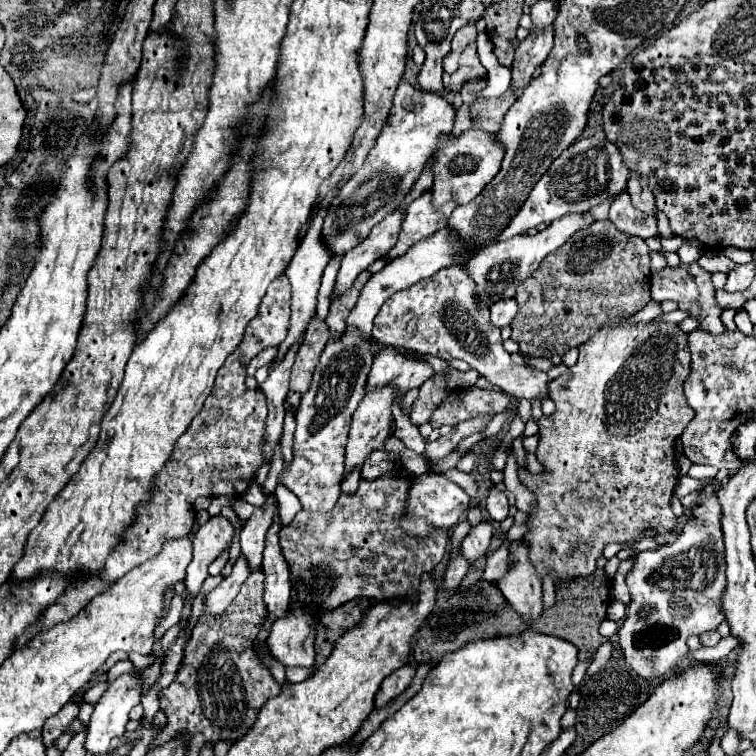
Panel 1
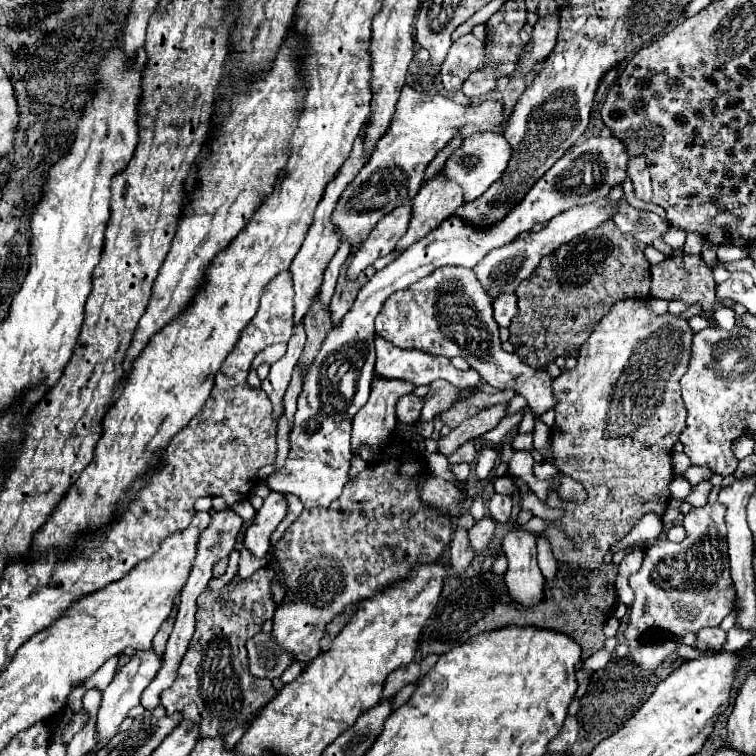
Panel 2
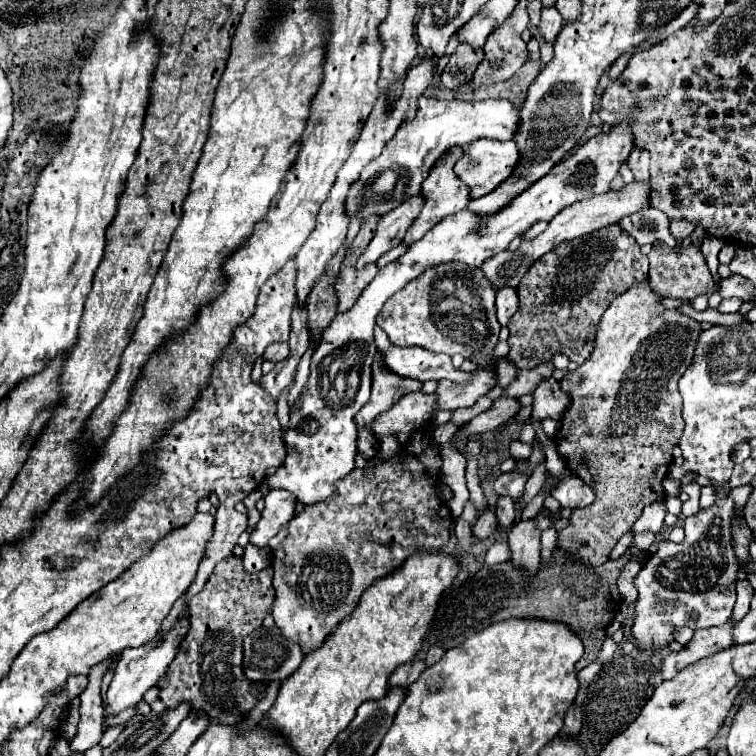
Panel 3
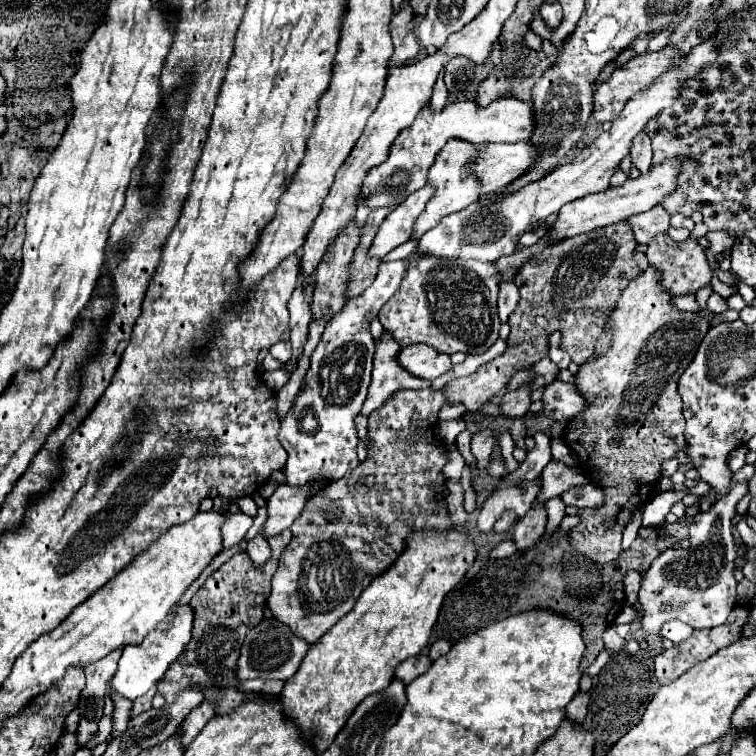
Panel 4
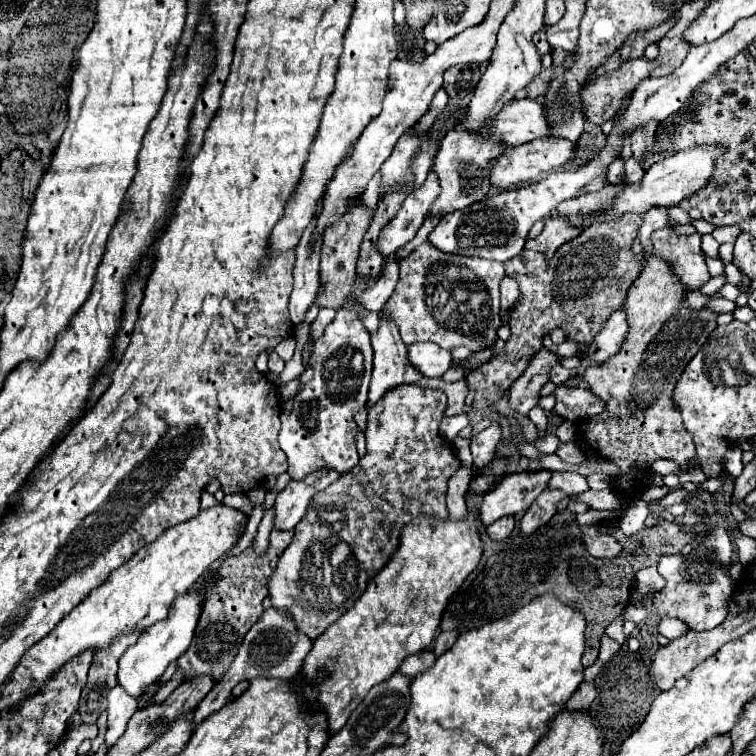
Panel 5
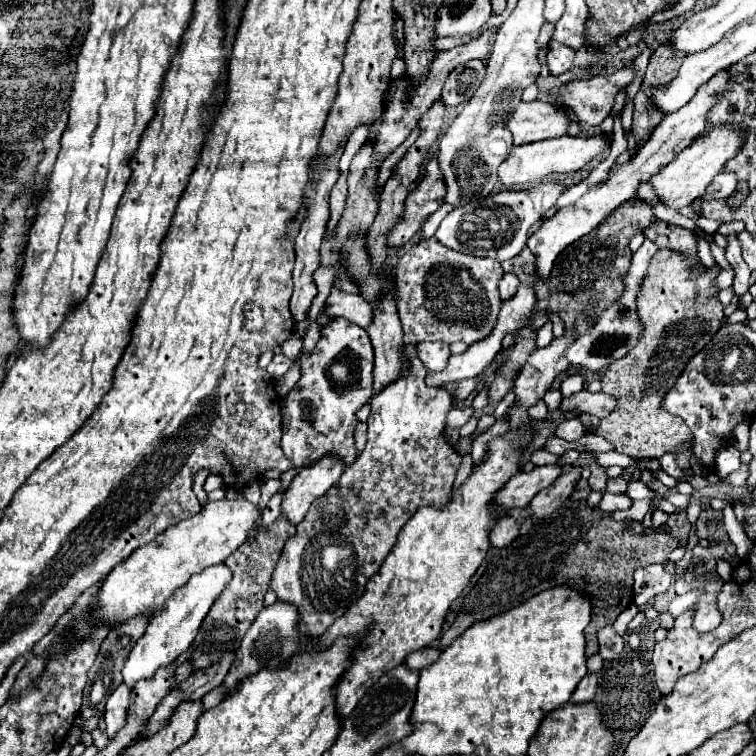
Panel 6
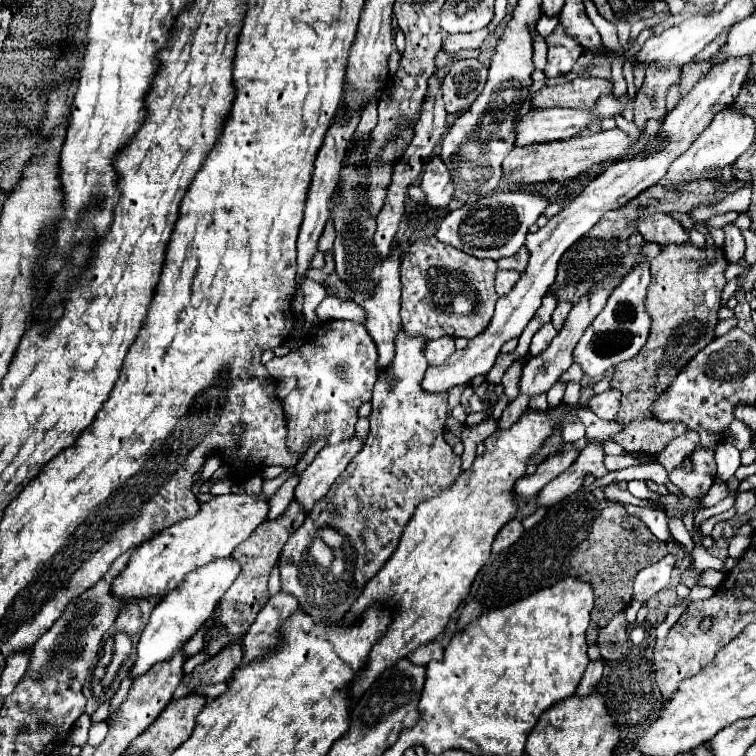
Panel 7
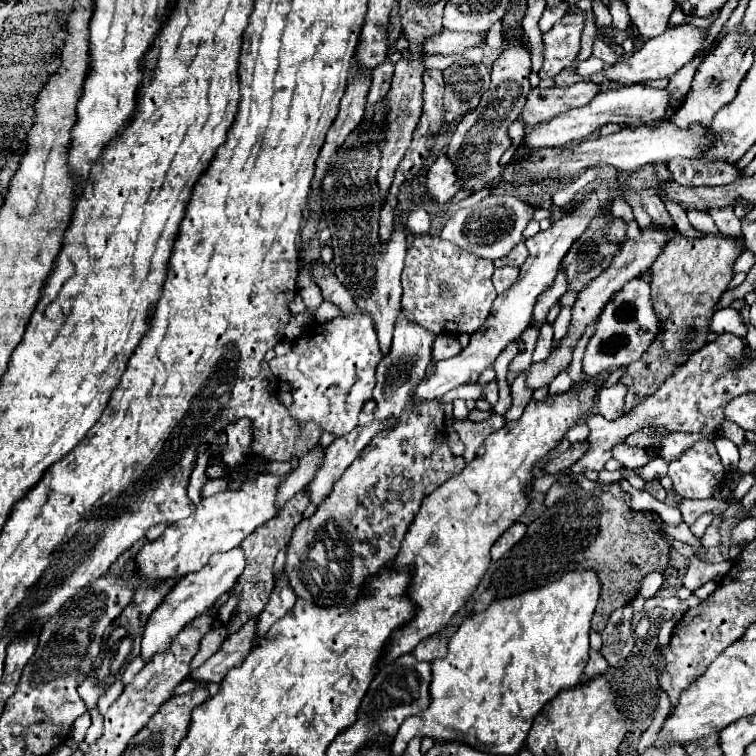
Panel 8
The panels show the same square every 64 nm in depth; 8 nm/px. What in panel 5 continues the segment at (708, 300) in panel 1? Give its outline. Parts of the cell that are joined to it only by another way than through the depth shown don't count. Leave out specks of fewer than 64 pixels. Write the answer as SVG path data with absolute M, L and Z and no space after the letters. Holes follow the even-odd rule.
M664 226L652 232L652 242L654 254L664 256L664 260L668 260L674 266L676 276L688 290L698 290L710 280L708 266L702 258L698 232L686 236L678 234L672 226Z

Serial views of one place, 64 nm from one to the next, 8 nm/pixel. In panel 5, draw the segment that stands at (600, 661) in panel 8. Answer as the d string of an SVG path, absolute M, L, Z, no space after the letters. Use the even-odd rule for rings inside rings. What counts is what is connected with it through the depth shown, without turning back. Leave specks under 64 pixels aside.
M582 682L578 686L578 690L572 694L572 698L568 700L566 708L568 710L588 710L592 700L594 700L596 692L594 692L594 684L592 682Z

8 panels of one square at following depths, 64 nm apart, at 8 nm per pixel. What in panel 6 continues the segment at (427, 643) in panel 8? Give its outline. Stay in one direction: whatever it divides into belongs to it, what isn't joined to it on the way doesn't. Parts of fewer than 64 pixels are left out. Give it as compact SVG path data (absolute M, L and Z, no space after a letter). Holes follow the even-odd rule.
M426 646L422 650L416 650L412 654L406 656L406 664L412 668L412 670L422 670L426 666L430 666L432 662L436 662L436 658L440 656L440 648L436 646Z

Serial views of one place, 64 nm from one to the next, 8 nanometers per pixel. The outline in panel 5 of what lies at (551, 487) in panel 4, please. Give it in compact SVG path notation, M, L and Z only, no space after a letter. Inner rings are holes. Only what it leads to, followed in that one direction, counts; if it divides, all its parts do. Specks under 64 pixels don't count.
M552 472L552 482L548 484L548 488L562 488L566 490L566 494L578 494L588 490L588 482L576 472Z

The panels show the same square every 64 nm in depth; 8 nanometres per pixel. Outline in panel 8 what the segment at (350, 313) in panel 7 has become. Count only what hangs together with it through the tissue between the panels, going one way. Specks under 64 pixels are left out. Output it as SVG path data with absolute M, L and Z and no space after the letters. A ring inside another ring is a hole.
M322 302L320 308L316 310L316 322L318 322L318 324L324 324L324 322L332 320L332 318L338 316L338 314L340 314L340 310L338 310L334 304L330 304L330 302Z

